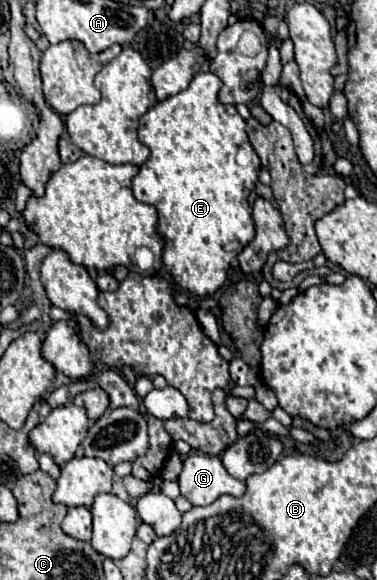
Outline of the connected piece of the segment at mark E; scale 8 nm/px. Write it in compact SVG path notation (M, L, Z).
M196 74L184 92L154 104L140 118L138 138L150 148L150 158L132 180L134 198L158 210L158 230L166 236L162 256L164 270L180 288L192 292L194 298L214 294L226 280L230 258L239 254L254 238L248 196L258 184L260 158L248 142L246 122L236 106L218 102L218 86L222 86L222 80L218 80L216 74Z

